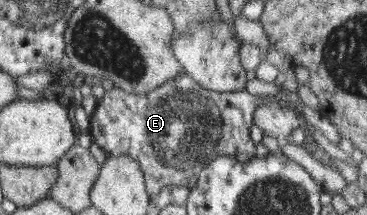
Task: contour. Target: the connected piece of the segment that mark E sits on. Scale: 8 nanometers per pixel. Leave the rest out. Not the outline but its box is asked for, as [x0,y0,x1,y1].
[90,73,262,197]

